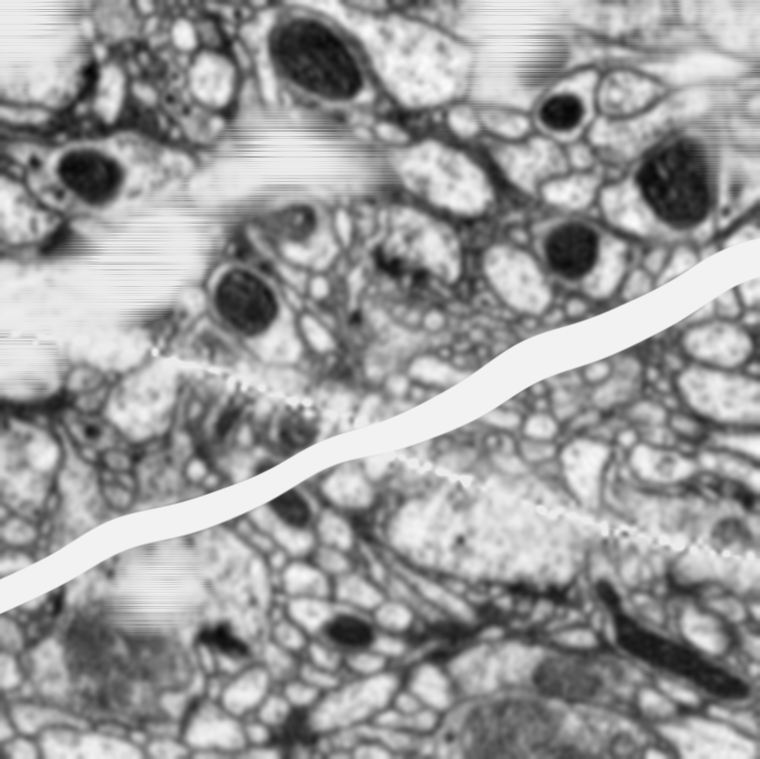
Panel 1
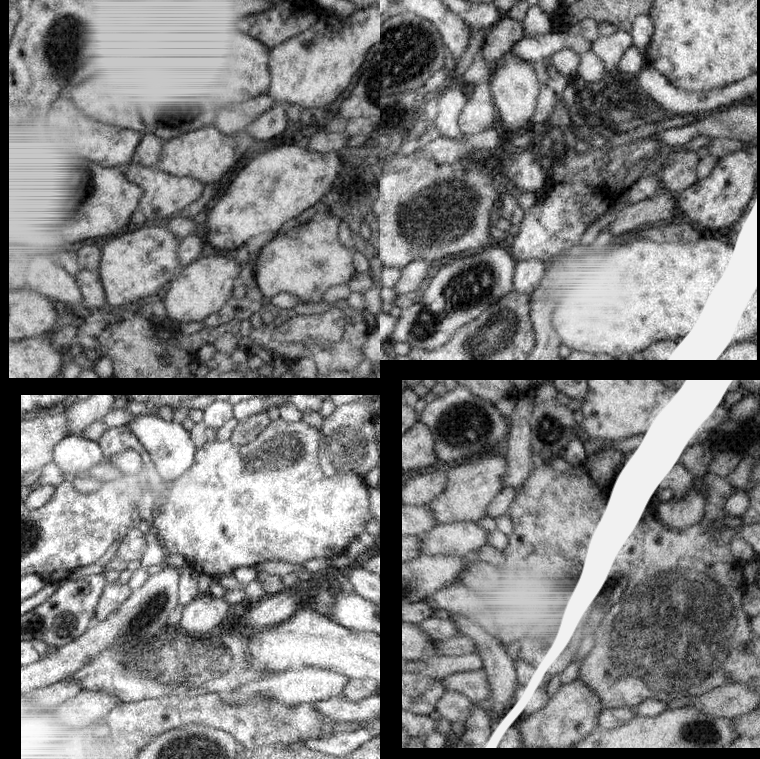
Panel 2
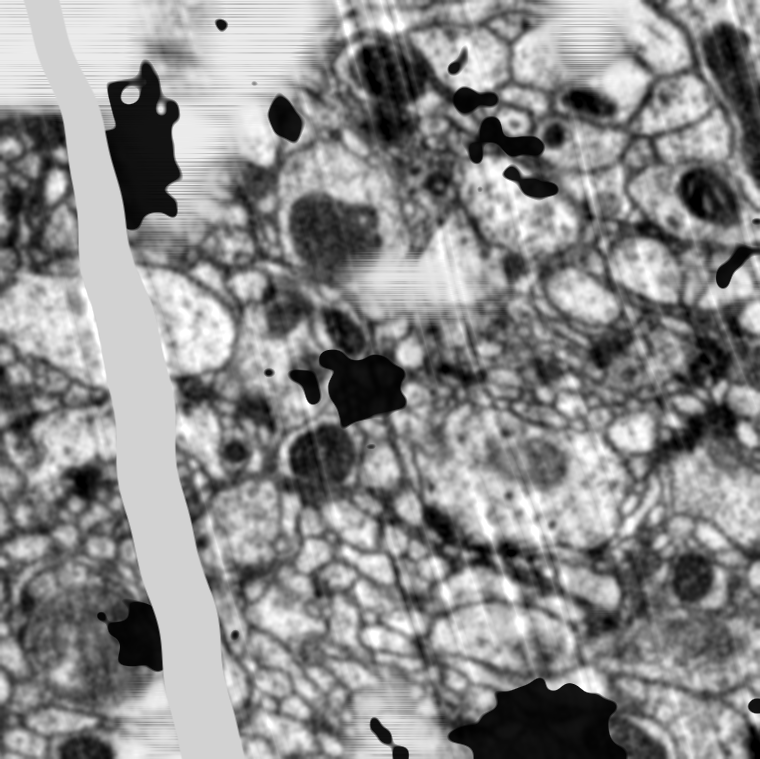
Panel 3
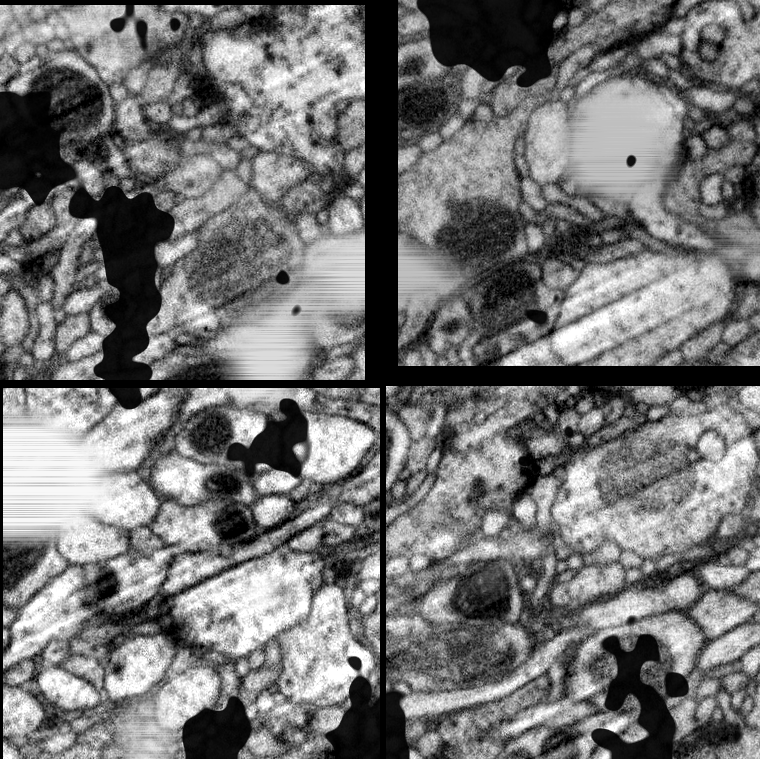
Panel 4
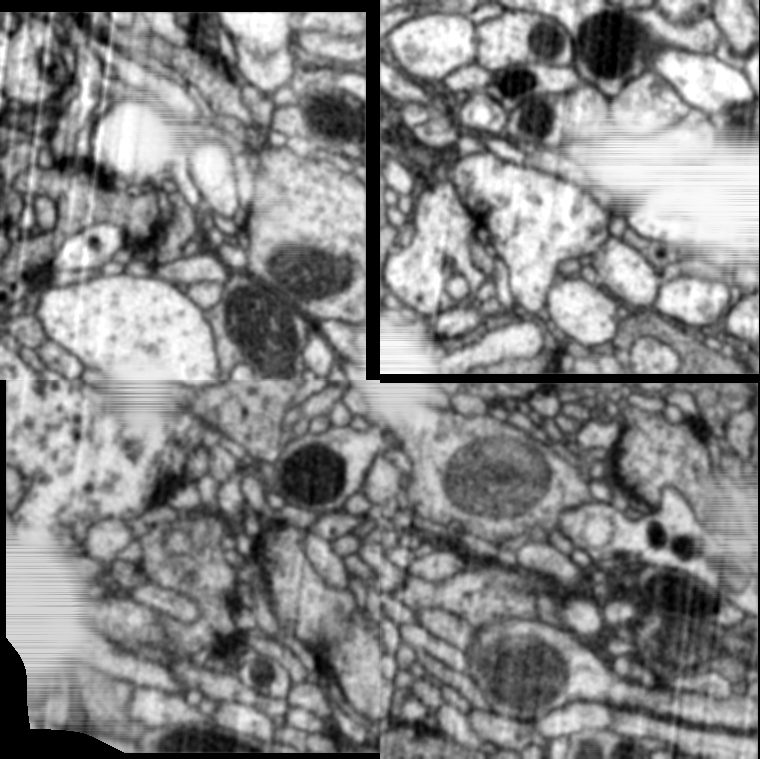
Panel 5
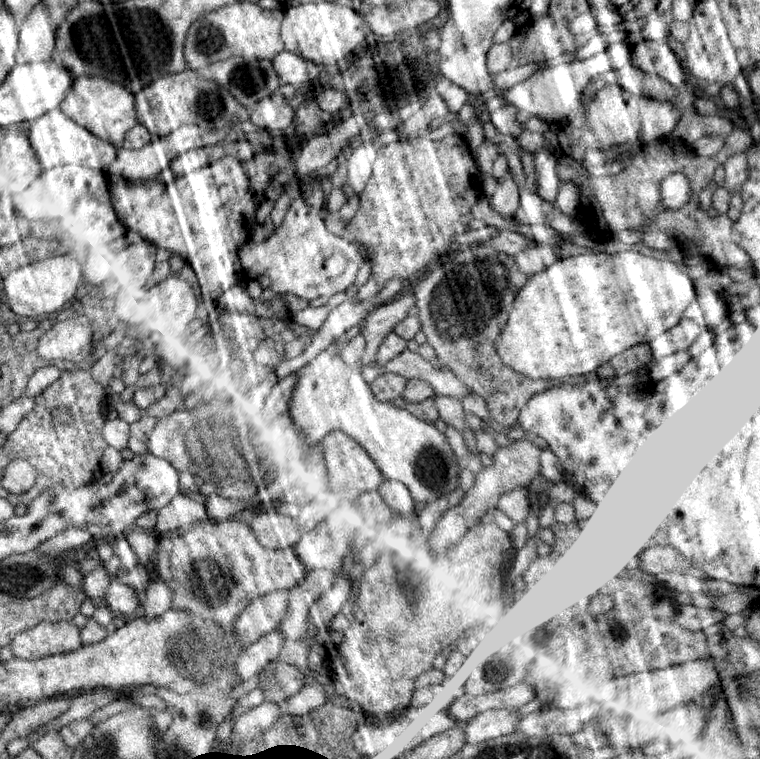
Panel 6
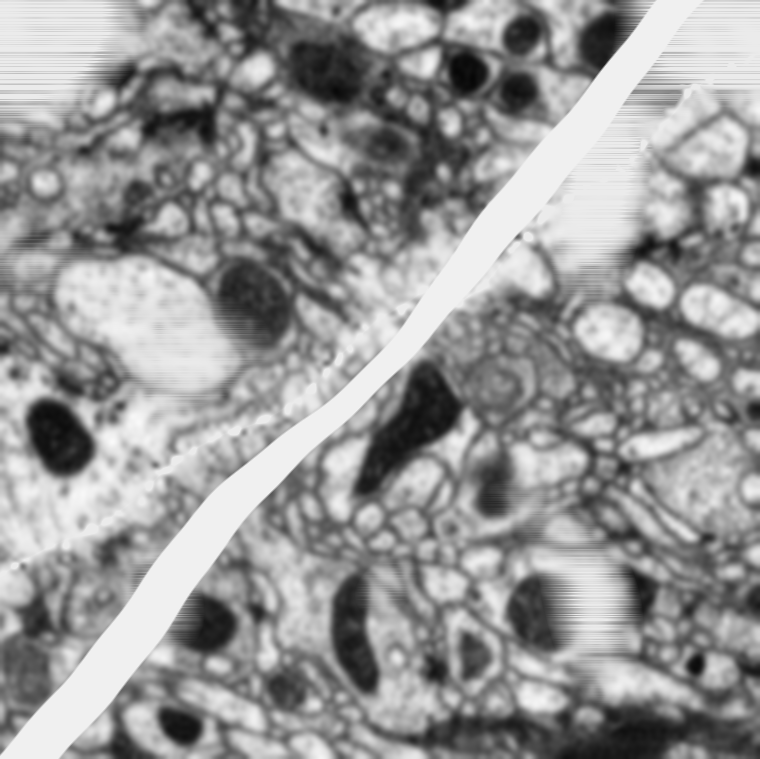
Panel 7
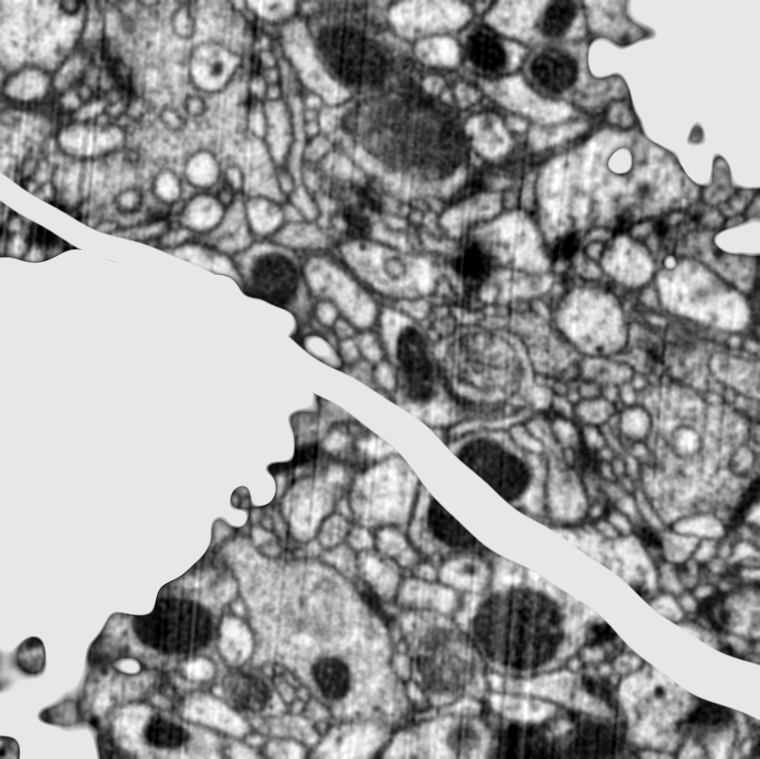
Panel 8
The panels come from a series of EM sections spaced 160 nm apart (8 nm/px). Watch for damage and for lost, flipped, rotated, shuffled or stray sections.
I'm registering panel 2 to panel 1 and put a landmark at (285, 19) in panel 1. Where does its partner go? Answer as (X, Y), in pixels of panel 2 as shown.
(438, 12)

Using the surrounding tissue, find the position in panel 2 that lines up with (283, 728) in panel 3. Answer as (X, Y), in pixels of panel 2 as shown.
(531, 726)

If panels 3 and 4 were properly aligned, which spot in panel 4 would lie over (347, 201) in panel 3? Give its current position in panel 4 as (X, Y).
(460, 195)

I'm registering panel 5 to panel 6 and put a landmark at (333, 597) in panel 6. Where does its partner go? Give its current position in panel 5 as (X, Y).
(399, 621)

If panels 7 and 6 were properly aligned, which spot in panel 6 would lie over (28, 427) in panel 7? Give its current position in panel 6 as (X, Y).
(740, 462)

